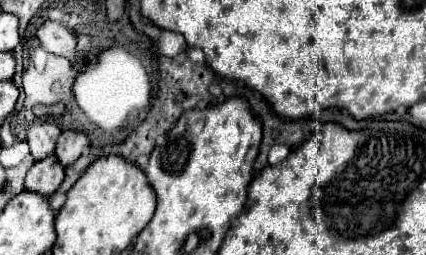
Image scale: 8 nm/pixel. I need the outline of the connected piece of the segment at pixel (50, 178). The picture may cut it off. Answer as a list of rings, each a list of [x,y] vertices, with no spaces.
[[[50,155],[42,161],[36,161],[30,167],[26,175],[26,189],[50,197],[60,187],[62,181],[64,181],[64,167],[58,165],[58,157]]]

